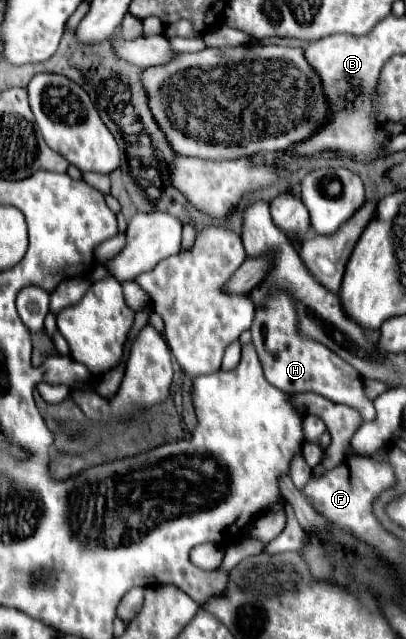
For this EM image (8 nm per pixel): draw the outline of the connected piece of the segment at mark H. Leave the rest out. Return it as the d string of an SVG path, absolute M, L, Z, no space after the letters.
M273 289L267 299L267 307L255 311L251 333L265 379L285 393L305 393L305 391L319 393L335 403L343 403L357 409L363 421L371 421L375 417L375 409L365 393L361 375L353 375L353 367L341 361L341 357L335 355L331 349L327 349L325 345L299 337L295 323L297 313L293 299L287 291Z

